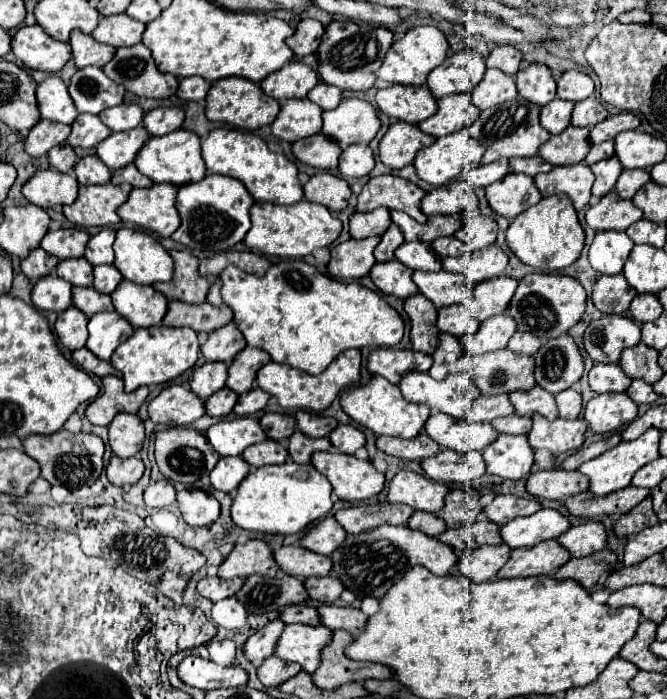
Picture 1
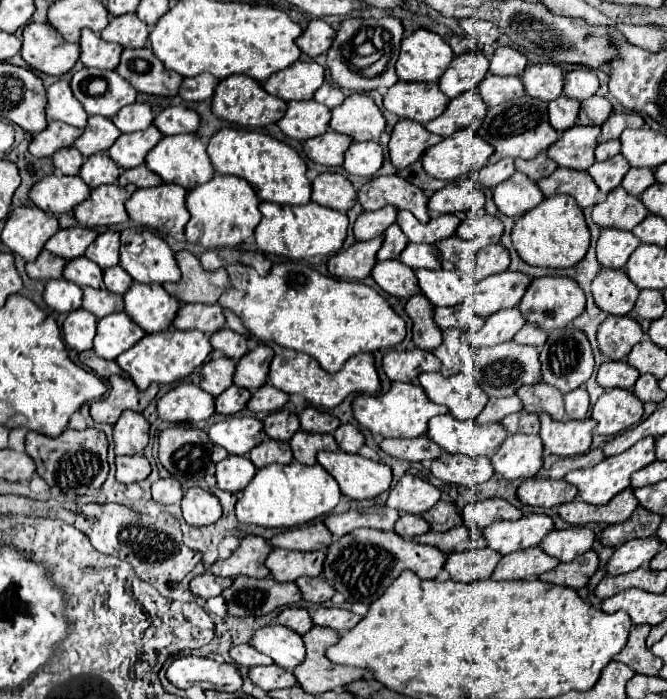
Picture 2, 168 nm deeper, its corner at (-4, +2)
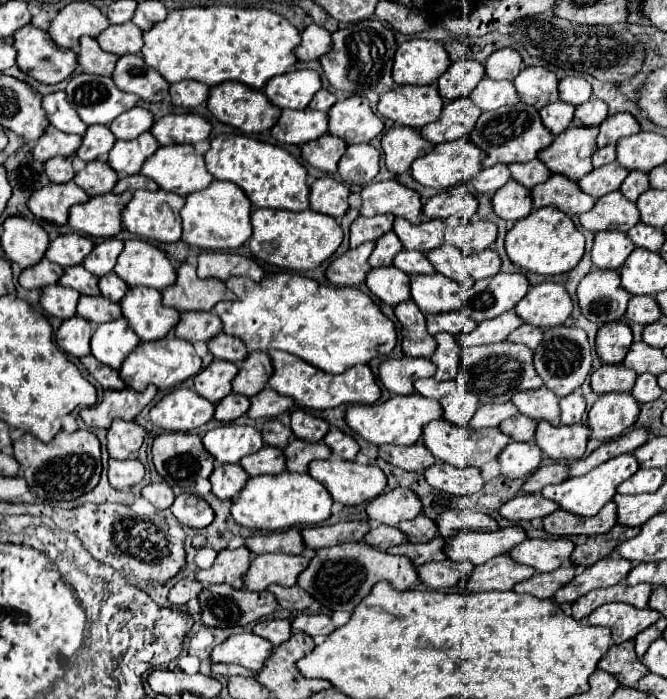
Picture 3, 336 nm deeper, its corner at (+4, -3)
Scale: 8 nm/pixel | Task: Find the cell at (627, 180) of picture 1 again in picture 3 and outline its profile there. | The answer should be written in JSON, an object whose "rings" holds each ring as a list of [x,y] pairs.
{"rings":[[[630,171],[620,187],[622,195],[630,201],[636,201],[648,189],[650,189],[650,181],[648,181],[648,175],[642,171]]]}

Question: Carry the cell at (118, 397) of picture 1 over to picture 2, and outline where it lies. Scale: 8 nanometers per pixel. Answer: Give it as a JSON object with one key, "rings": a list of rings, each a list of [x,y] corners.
{"rings":[[[110,376],[108,380],[110,380],[110,394],[106,398],[96,400],[90,406],[90,414],[96,422],[116,424],[124,410],[130,408],[142,412],[150,404],[150,400],[158,394],[158,384],[150,384],[148,390],[140,392],[130,378]]]}

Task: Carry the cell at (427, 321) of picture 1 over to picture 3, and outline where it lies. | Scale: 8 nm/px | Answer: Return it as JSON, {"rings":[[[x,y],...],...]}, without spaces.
{"rings":[[[404,301],[394,309],[402,329],[402,351],[410,357],[430,357],[436,349],[434,337],[426,331],[424,315],[414,301]]]}

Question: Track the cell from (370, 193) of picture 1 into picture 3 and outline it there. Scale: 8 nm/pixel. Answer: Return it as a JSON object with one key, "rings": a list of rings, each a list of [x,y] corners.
{"rings":[[[396,179],[370,183],[360,191],[362,207],[360,215],[374,217],[378,213],[392,213],[396,217],[408,219],[412,225],[420,223],[420,195],[404,185],[400,185]]]}

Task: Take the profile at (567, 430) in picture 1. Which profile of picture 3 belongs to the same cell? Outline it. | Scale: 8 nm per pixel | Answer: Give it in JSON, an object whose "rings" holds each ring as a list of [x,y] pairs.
{"rings":[[[546,421],[538,423],[536,445],[546,457],[554,461],[576,461],[586,451],[586,441],[590,437],[588,425],[550,425]]]}

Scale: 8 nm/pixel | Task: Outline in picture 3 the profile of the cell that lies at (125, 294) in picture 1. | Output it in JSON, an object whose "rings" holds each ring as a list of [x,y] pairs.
{"rings":[[[130,287],[120,301],[120,307],[122,315],[142,341],[166,337],[180,321],[180,313],[172,307],[164,307],[160,291],[150,287]]]}

